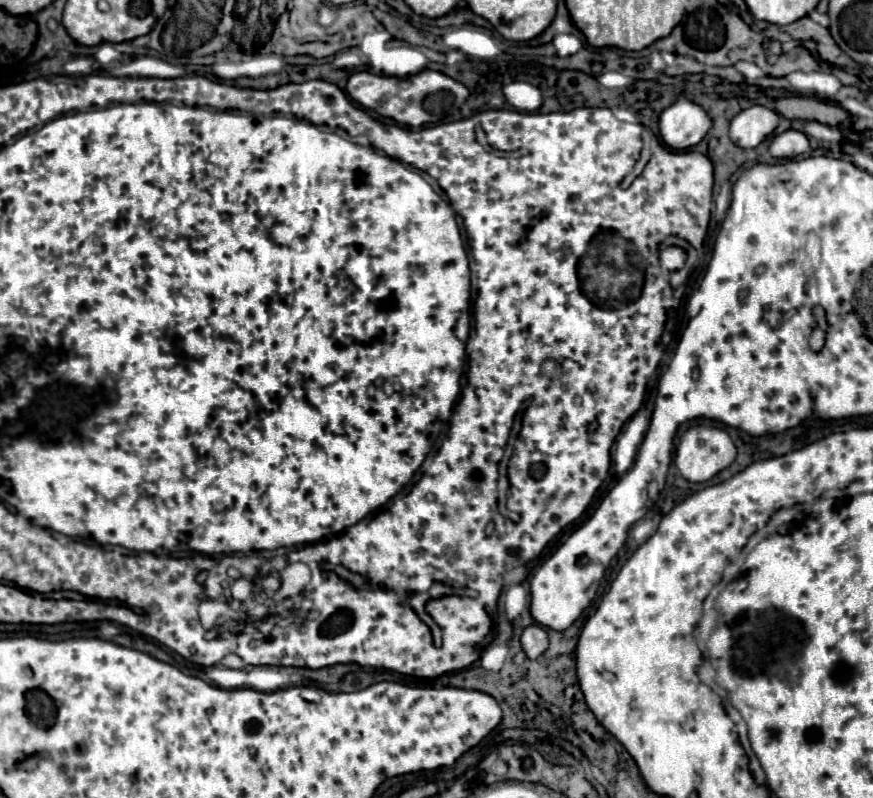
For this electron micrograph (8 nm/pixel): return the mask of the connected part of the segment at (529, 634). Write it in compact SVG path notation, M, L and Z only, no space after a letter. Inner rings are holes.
M531 624L523 630L521 634L521 648L525 652L525 656L529 660L535 660L539 658L549 646L549 640L547 640L547 632L539 626L539 624Z

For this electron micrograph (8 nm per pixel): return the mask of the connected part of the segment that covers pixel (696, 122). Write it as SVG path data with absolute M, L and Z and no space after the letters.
M683 96L659 116L659 134L673 150L687 150L699 144L709 128L711 118L707 112Z

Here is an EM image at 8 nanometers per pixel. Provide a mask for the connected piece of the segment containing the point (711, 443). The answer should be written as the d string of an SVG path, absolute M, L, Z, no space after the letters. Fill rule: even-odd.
M691 426L683 432L677 450L675 450L675 466L681 472L683 478L689 482L707 482L717 472L727 468L735 460L737 448L731 440L731 436L717 426Z

